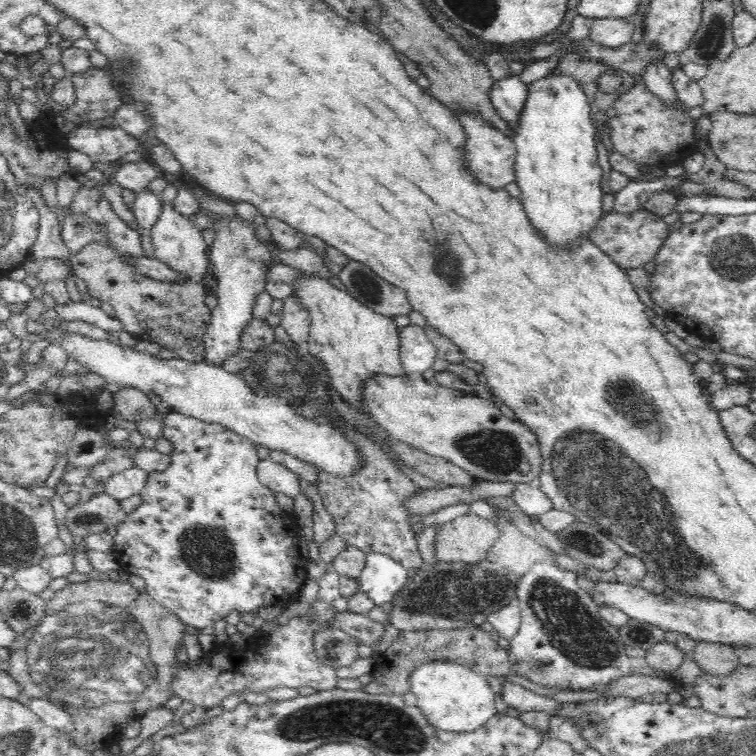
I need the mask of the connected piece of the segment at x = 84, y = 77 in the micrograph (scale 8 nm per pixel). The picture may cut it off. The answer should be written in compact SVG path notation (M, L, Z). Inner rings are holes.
M91 66L86 72L70 76L76 91L76 102L68 106L64 112L64 118L70 122L90 122L90 120L100 120L106 116L114 116L118 108L122 106L120 91L116 88L112 75L104 72L103 68Z

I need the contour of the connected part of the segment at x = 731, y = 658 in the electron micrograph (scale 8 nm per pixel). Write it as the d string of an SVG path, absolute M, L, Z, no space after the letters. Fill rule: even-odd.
M698 641L693 650L693 659L698 663L702 672L724 676L736 670L741 664L738 661L740 653L730 645Z

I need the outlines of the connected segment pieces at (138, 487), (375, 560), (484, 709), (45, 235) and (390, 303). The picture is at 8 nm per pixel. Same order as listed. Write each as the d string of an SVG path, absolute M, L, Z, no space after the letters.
M132 467L124 472L116 473L104 483L104 493L123 501L143 491L150 478L150 472L142 468Z
M369 552L365 553L365 556L366 564L357 579L359 590L364 593L368 593L370 599L374 601L373 606L387 608L395 597L395 594L399 590L402 590L403 586L407 585L407 582L411 577L411 572L405 570L400 563L397 563L394 559L389 558L388 555L382 555L378 552Z
M436 659L419 664L410 675L412 694L416 695L417 708L426 716L431 726L444 732L464 734L478 731L497 714L490 679L456 662Z
M25 187L25 192L31 197L36 209L40 212L39 236L30 250L30 260L54 258L60 261L69 261L69 249L61 238L61 228L54 209L48 207L40 191Z
M351 259L344 268L334 273L344 283L346 293L378 314L408 316L413 310L406 292L386 282L368 265Z

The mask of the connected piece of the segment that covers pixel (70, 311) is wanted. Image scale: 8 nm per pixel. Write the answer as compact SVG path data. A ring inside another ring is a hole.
M82 301L70 302L66 306L60 305L56 308L56 311L58 313L57 318L63 322L66 320L68 322L72 322L72 320L83 320L108 332L120 333L120 331L125 330L122 322L115 316L112 317L100 309L100 307L92 307L90 304Z

